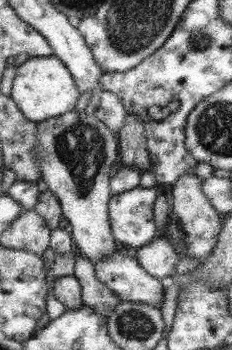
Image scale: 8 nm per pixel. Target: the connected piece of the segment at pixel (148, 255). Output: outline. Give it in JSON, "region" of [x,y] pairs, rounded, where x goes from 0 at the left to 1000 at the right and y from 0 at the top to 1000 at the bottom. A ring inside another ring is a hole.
{"region":[[[664,680],[651,694],[591,711],[586,734],[603,754],[664,794],[724,794],[750,783],[759,754],[780,743],[750,697],[716,680]]]}

